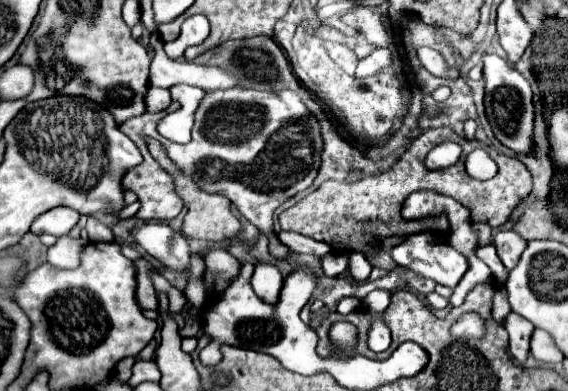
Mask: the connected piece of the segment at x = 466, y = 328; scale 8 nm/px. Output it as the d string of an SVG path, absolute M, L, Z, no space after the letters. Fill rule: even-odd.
M464 314L460 320L452 326L454 336L464 336L464 338L480 338L484 332L484 320L478 314Z

